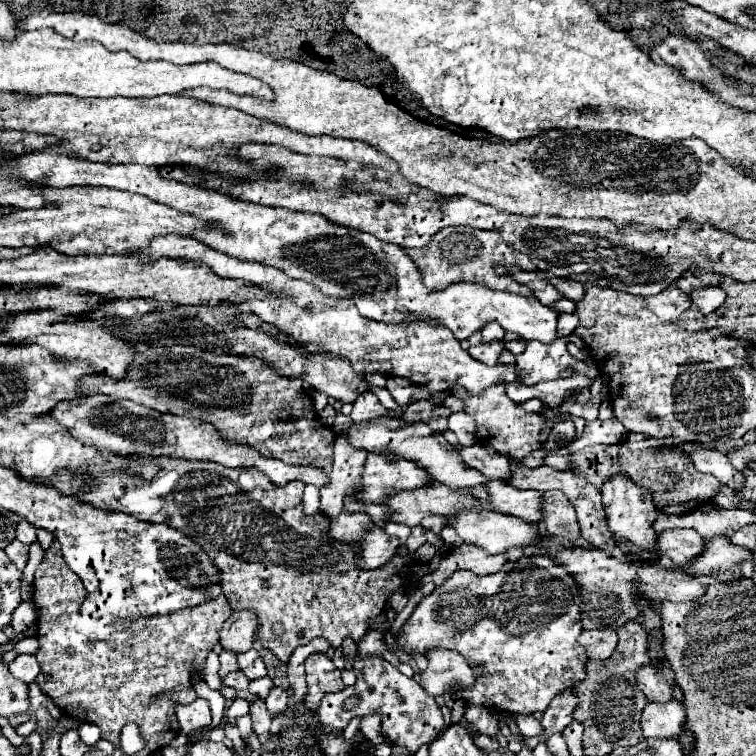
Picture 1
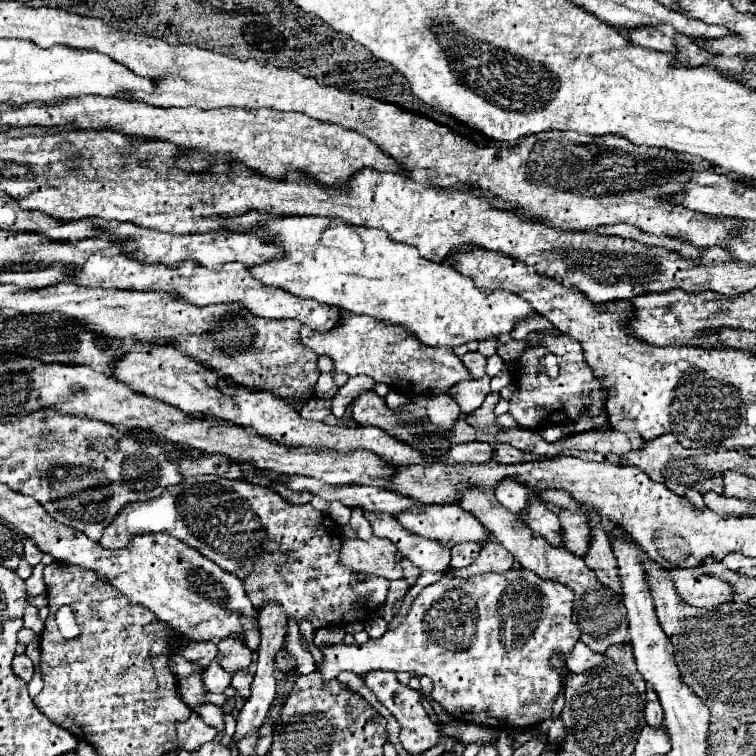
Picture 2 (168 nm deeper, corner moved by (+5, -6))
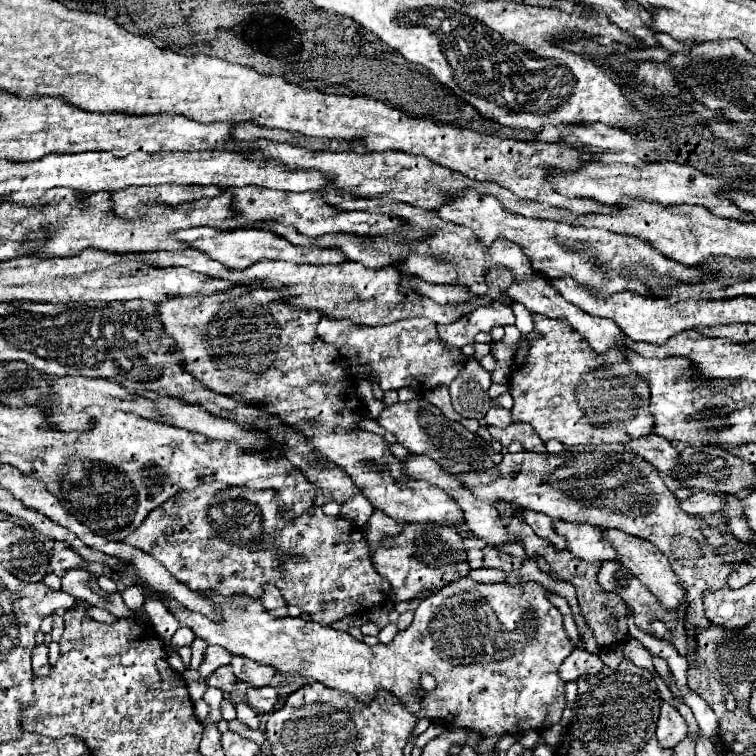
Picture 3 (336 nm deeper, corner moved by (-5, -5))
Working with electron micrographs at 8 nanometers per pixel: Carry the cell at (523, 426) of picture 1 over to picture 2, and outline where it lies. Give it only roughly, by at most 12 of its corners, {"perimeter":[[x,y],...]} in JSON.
{"perimeter":[[487,395],[482,407],[468,415],[476,429],[497,425],[494,413],[499,395]]}

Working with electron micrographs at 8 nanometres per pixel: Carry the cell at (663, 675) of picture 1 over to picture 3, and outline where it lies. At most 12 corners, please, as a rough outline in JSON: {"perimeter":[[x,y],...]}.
{"perimeter":[[662,702],[658,742],[674,748],[688,728],[680,712]]}

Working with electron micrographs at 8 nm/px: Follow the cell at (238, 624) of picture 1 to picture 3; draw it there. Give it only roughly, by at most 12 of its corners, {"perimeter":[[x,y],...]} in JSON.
{"perimeter":[[232,656],[230,666],[238,680],[266,686],[274,676],[272,666]]}

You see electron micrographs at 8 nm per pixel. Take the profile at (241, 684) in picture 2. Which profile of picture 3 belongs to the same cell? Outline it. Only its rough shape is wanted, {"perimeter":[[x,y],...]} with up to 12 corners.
{"perimeter":[[248,686],[246,698],[256,712],[272,712],[278,692]]}

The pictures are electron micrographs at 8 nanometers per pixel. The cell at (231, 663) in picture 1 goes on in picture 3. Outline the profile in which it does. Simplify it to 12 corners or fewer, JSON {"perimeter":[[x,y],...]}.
{"perimeter":[[220,666],[206,678],[208,686],[222,692],[236,690],[230,666]]}

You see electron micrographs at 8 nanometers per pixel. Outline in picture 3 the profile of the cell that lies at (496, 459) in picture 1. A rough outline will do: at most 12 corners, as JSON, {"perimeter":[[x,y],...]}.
{"perimeter":[[522,510],[526,524],[556,548],[566,548],[556,536],[554,520],[534,510]]}

